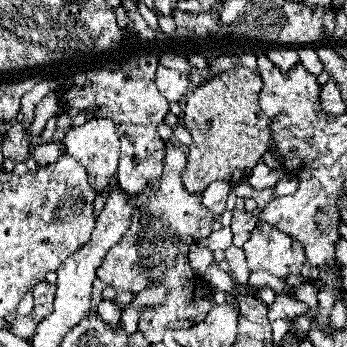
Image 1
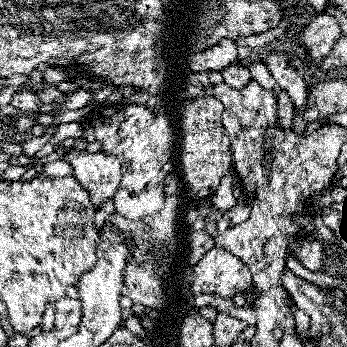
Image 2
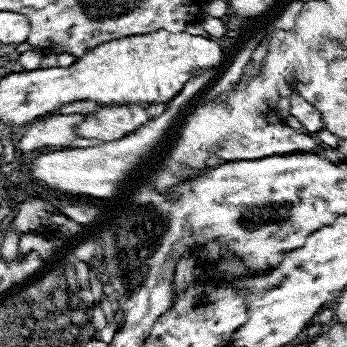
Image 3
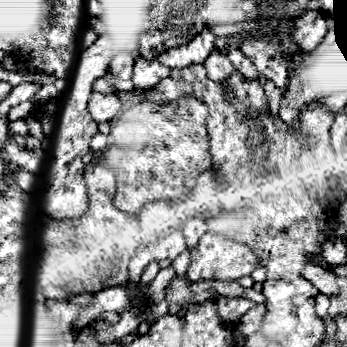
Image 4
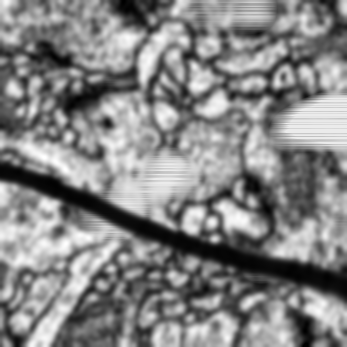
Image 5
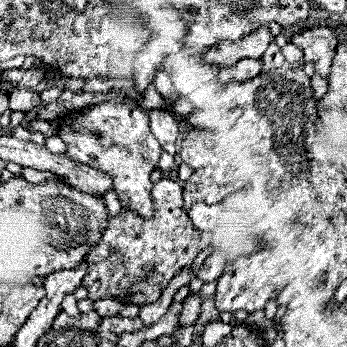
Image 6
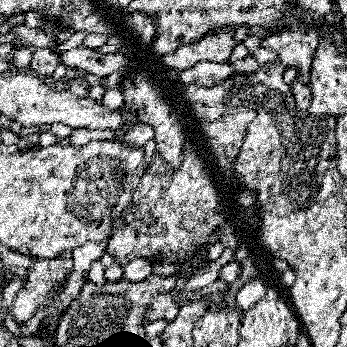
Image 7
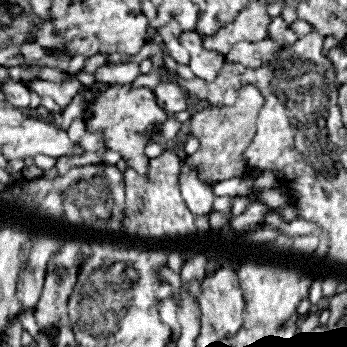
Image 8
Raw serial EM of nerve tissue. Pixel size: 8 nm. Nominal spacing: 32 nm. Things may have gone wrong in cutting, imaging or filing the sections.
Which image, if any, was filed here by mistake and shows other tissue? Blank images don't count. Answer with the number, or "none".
3

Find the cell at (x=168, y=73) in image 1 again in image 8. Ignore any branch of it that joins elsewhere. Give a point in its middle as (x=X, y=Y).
(x=170, y=96)

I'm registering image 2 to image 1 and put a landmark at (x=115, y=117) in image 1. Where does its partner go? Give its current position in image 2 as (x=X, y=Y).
(x=127, y=156)

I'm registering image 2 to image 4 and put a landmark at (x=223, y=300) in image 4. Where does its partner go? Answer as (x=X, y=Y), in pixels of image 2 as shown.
(x=219, y=317)

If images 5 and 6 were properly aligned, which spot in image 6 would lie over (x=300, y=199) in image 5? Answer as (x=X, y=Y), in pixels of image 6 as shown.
(x=295, y=160)

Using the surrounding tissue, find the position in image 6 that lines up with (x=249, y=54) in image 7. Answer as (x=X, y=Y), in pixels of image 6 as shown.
(x=279, y=47)

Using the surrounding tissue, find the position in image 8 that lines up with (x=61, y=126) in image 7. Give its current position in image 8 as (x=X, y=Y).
(x=44, y=159)

